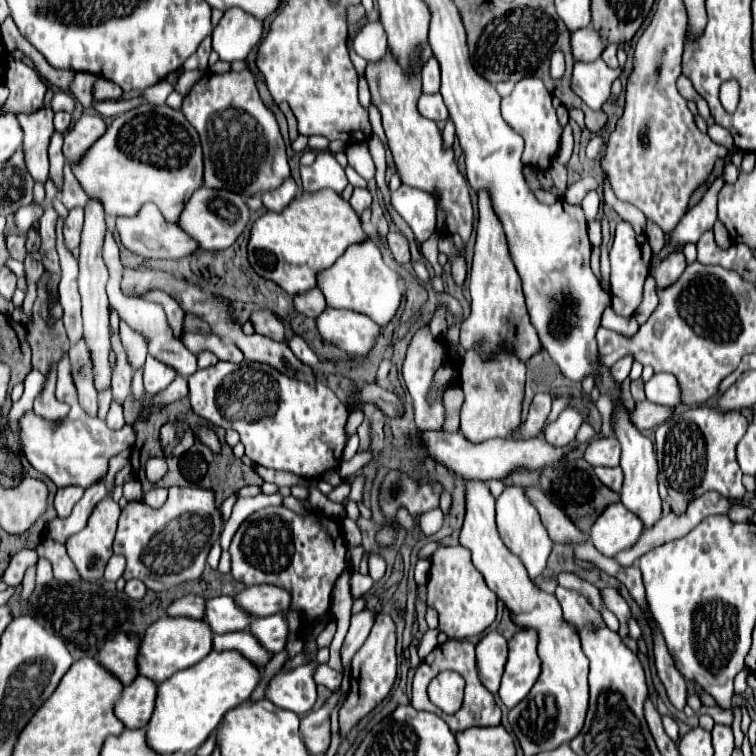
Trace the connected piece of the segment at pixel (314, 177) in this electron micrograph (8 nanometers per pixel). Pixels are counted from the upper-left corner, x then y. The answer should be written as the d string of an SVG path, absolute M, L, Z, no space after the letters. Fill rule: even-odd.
M319 151L317 161L311 167L301 167L303 191L319 191L319 189L333 189L341 193L347 187L347 175L343 167L335 161L333 153Z

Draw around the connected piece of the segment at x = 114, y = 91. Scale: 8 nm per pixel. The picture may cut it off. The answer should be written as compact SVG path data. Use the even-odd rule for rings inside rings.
M97 79L93 85L93 99L95 101L105 101L105 99L119 99L121 97L121 87L107 79Z

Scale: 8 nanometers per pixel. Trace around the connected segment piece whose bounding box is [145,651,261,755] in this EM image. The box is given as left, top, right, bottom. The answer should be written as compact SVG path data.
M211 651L201 663L183 669L157 685L155 711L145 729L147 745L159 753L195 753L219 727L223 715L251 697L253 689L259 685L259 677L261 673L255 663L245 659L241 653Z

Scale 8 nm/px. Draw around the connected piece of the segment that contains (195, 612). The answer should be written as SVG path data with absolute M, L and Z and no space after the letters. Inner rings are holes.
M185 595L175 601L171 601L167 615L169 617L191 617L191 619L201 619L205 611L205 599L197 595Z

